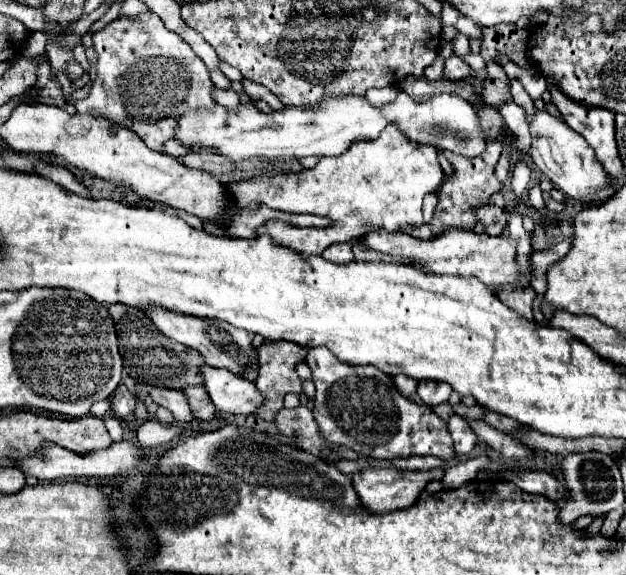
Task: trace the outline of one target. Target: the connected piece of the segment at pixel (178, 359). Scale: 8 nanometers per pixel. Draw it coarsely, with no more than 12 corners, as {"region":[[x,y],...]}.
{"region":[[139,309],[123,315],[127,377],[145,385],[203,385],[205,359],[167,339]]}

